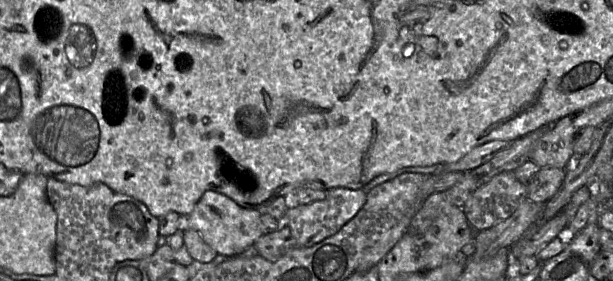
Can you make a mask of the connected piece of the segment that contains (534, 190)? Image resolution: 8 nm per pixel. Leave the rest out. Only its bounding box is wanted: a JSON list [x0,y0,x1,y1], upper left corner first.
[527,167,566,202]

